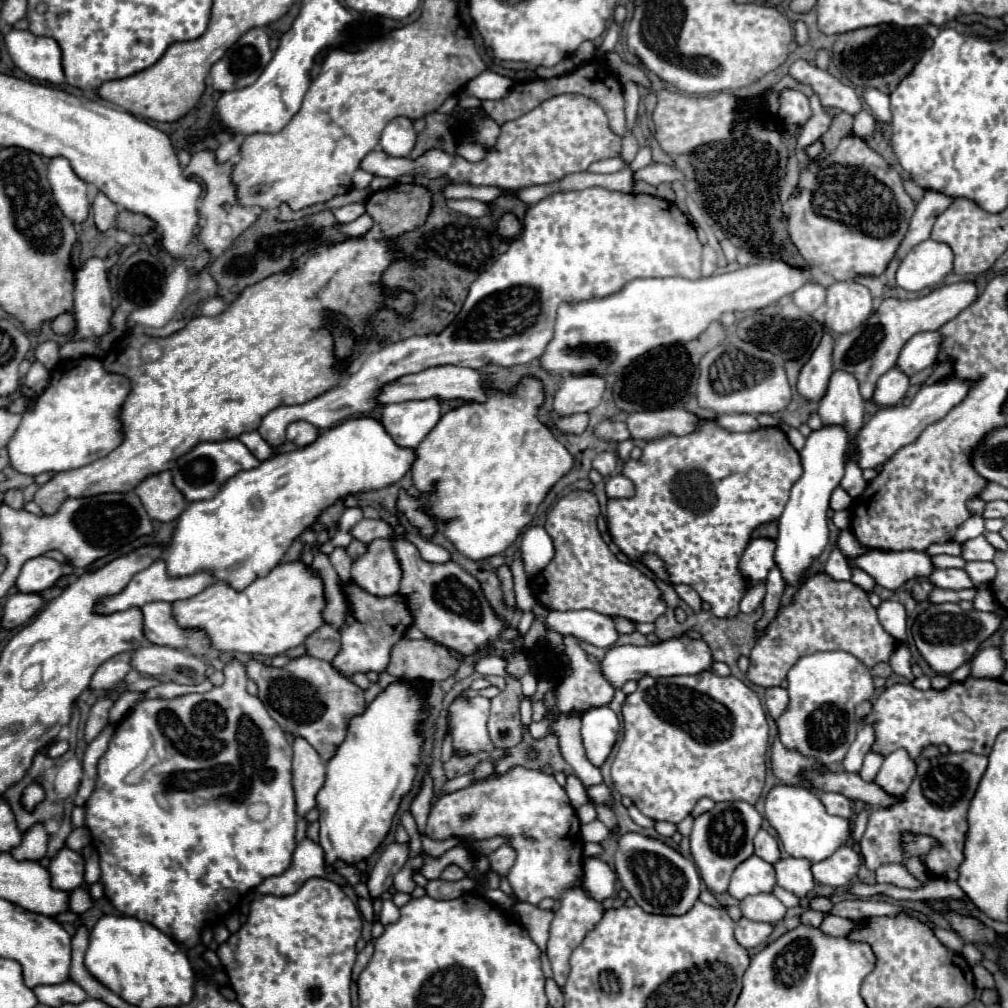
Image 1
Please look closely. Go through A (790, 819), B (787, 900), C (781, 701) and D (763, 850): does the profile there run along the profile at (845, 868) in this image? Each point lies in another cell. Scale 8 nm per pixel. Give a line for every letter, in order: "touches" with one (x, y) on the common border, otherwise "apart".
A: touches (832, 854)
B: apart
C: apart
D: apart

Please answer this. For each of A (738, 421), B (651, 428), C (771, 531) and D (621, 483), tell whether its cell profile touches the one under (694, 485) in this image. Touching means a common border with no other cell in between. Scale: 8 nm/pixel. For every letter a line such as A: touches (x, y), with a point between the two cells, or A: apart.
A: touches (732, 430)
B: touches (674, 434)
C: touches (761, 525)
D: touches (631, 482)

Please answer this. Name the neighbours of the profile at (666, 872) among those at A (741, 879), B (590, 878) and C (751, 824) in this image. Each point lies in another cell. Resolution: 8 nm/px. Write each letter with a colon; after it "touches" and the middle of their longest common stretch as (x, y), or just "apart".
A: apart
B: touches (615, 874)
C: touches (698, 872)

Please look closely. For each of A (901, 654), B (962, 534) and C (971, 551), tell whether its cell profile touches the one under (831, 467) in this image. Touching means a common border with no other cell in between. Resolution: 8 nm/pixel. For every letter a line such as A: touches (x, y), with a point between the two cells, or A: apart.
A: apart
B: apart
C: apart

